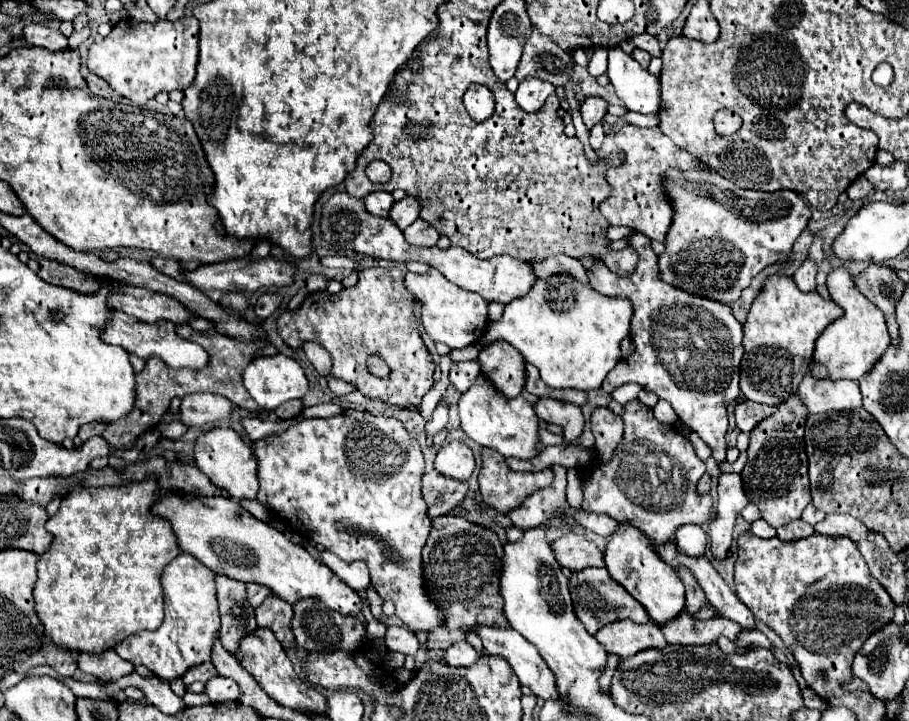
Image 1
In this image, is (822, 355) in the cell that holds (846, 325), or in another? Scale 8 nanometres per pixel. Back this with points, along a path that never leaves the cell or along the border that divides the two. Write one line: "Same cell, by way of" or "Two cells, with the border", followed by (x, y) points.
Same cell, by way of (832, 338)

